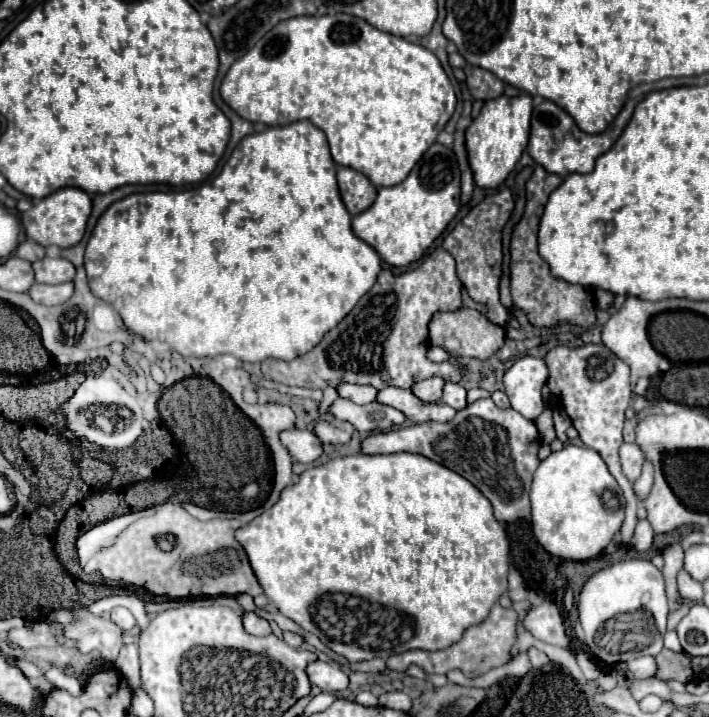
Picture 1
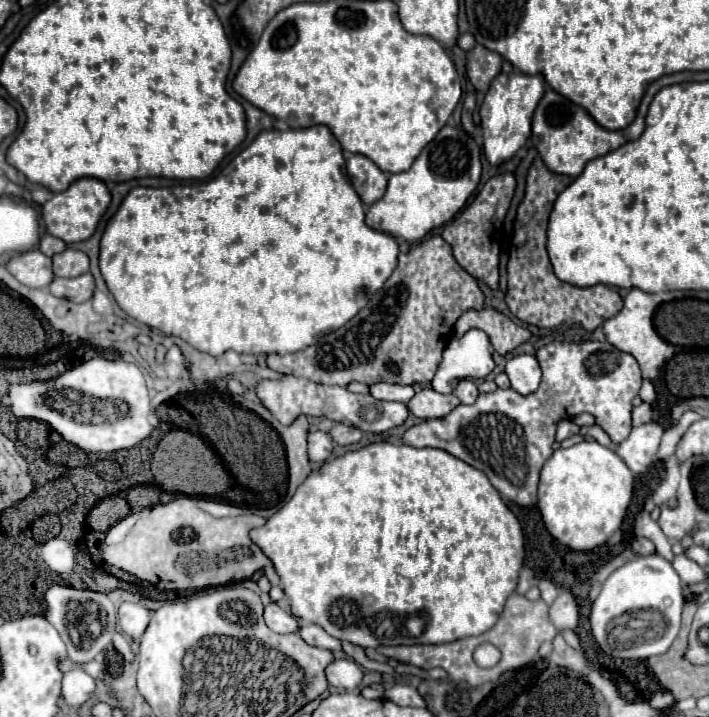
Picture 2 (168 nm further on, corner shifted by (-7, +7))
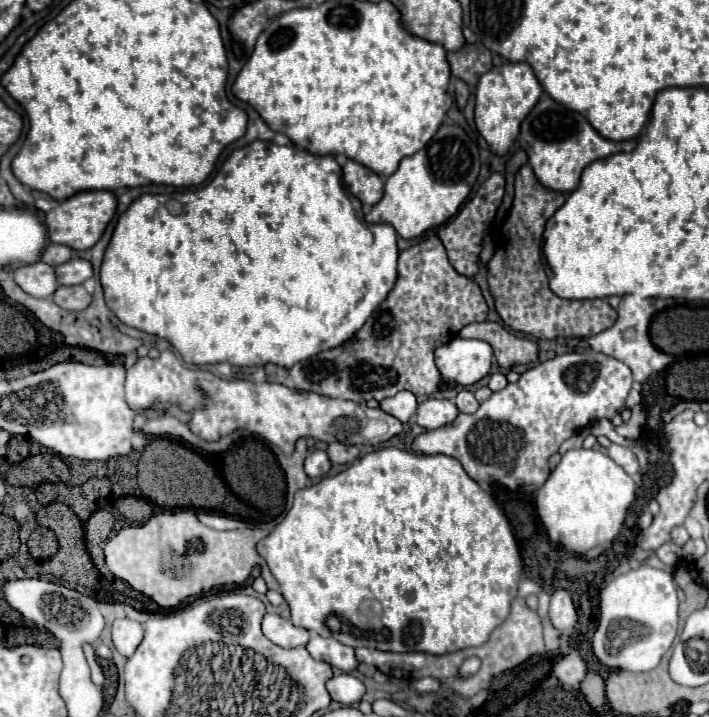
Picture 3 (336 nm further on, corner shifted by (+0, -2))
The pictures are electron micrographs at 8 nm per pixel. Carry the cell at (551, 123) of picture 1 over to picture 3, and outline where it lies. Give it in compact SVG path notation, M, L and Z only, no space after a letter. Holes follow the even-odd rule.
M542 95L536 107L528 113L524 123L520 125L518 143L528 153L528 163L532 165L536 179L540 179L544 187L560 193L570 193L578 187L582 169L588 163L602 157L610 157L614 153L632 151L636 147L636 139L630 141L604 139L582 113L564 109L564 105L554 101L550 95Z

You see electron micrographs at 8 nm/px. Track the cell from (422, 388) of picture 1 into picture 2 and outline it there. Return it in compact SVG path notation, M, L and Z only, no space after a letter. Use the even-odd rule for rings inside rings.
M469 330L461 338L453 338L443 352L443 360L431 380L431 388L451 394L463 378L485 378L493 370L489 338L481 330Z

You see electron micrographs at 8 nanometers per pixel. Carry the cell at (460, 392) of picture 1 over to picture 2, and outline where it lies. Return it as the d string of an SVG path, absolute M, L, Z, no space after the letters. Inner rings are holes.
M461 380L455 388L455 396L463 402L463 404L473 404L477 398L477 386L473 380Z

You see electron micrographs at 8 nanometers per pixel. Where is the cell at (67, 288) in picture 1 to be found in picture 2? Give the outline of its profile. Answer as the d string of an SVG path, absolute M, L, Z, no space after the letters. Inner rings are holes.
M81 274L77 278L55 278L47 290L57 298L67 298L71 302L85 302L93 296L93 276Z

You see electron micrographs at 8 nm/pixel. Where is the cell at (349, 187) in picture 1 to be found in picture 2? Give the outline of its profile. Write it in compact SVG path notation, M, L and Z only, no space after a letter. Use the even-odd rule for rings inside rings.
M353 154L347 160L347 176L365 206L377 202L385 194L387 174L361 154Z

